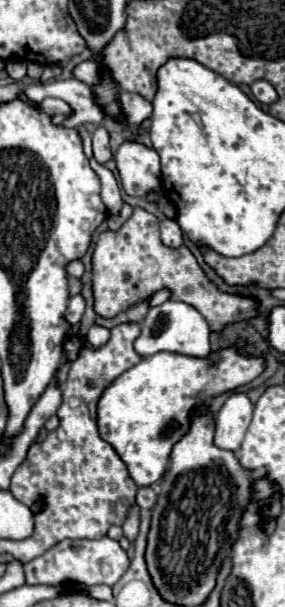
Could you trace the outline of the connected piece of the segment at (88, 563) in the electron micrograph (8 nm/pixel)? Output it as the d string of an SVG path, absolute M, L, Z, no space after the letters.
M104 536L98 540L62 540L54 548L46 550L42 556L24 564L26 584L48 584L56 586L64 580L74 580L78 584L108 584L114 586L122 574L126 574L130 566L130 558L126 550L112 538Z

